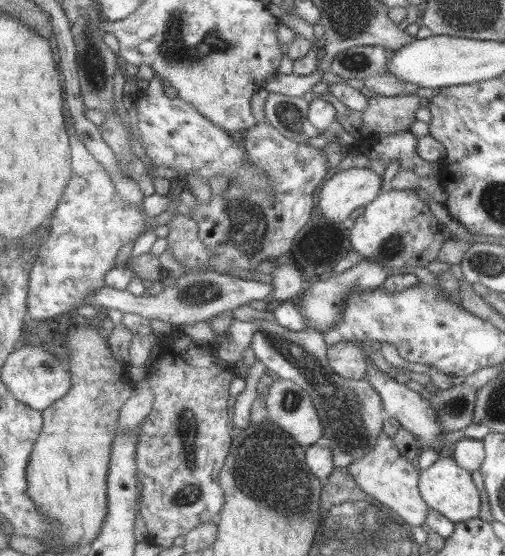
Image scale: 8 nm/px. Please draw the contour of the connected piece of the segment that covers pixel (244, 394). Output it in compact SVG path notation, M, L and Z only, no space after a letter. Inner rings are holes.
M255 358L252 366L248 368L248 376L244 379L244 390L237 395L236 402L233 404L232 424L235 431L245 430L250 424L250 407L258 396L256 393L256 386L265 369L266 367L264 367L257 358Z

